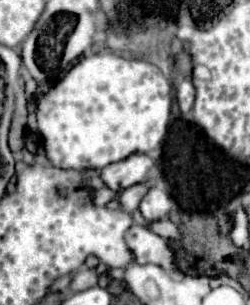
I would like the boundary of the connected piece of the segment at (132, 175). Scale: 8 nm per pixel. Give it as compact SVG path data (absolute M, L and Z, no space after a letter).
M134 154L122 162L114 162L114 164L108 164L106 168L102 168L100 178L110 190L120 192L134 184L140 184L144 180L146 172L150 170L150 166L152 166L152 160L148 156Z

